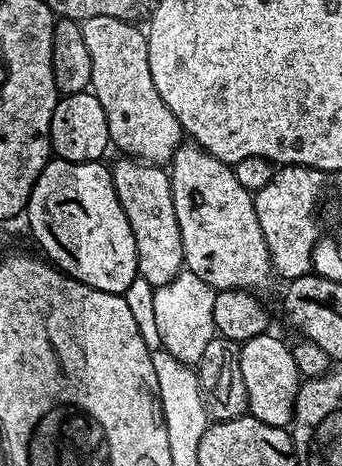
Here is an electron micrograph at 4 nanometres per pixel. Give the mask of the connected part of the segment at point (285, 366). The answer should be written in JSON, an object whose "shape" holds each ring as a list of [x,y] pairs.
{"shape":[[[273,332],[252,336],[252,340],[240,346],[240,373],[244,376],[244,388],[248,388],[248,410],[252,417],[269,426],[289,427],[294,421],[294,401],[300,385],[293,349],[289,345],[285,346]]]}

